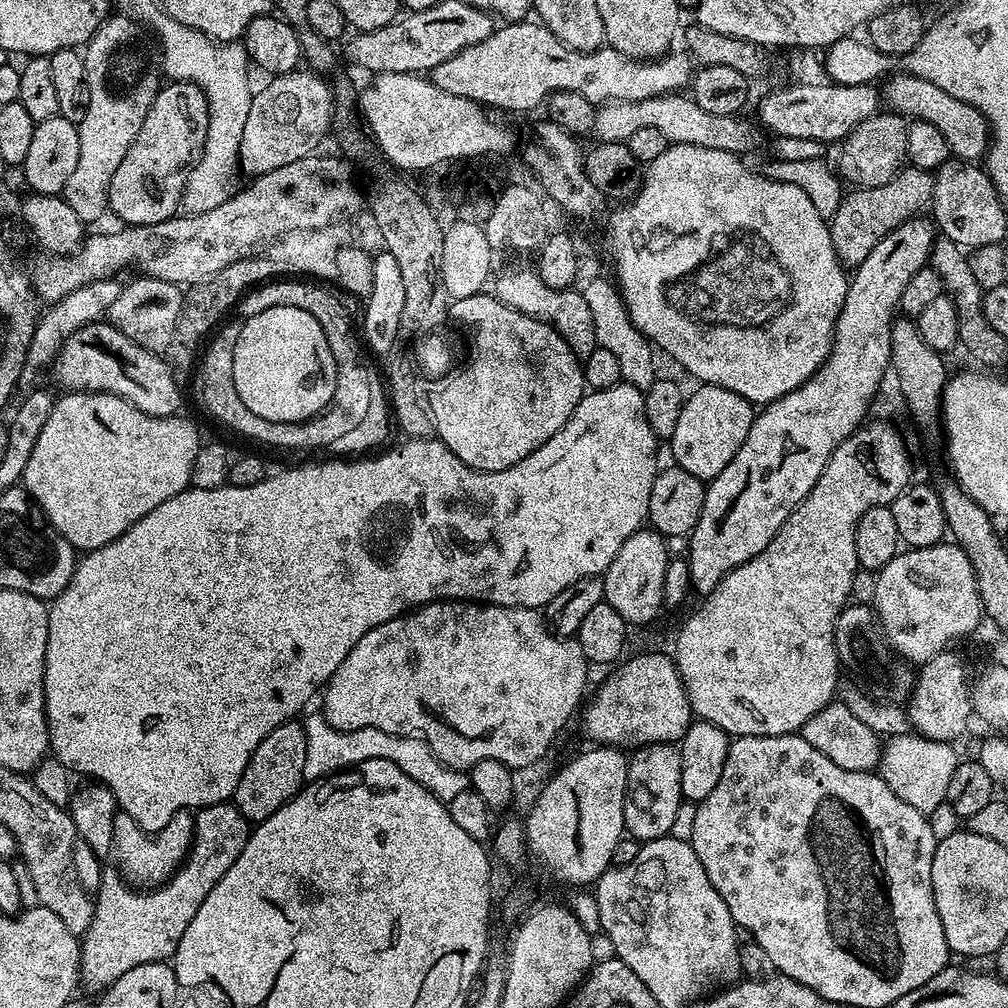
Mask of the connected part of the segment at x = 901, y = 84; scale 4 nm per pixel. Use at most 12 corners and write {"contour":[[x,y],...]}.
{"contour":[[892,74],[887,107],[942,130],[955,159],[976,162],[988,119],[926,78]]}

